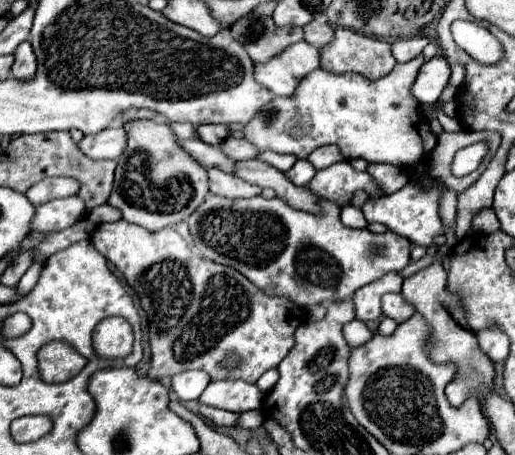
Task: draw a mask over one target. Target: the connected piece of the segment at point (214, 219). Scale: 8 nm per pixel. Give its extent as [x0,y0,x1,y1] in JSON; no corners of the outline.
[189,195,411,307]

